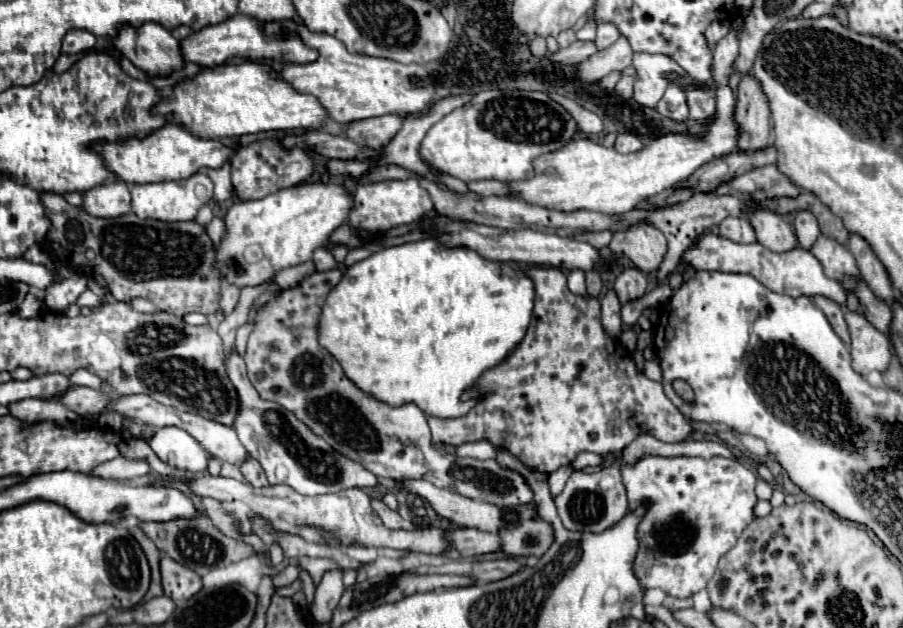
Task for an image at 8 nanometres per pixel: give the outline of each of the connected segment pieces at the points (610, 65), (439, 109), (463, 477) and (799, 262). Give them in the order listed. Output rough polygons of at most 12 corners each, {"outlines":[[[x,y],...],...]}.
{"outlines":[[[624,36],[578,66],[582,82],[596,82],[630,66],[632,46]],[[470,96],[442,98],[422,116],[408,116],[376,164],[398,164],[436,180],[420,160],[432,124]],[[342,270],[256,308],[260,398],[392,480],[494,506],[532,502],[494,460],[436,450],[416,404],[388,406],[318,344]],[[702,234],[682,260],[696,270],[752,274],[772,292],[846,290],[804,248],[776,254],[760,242]]]}

